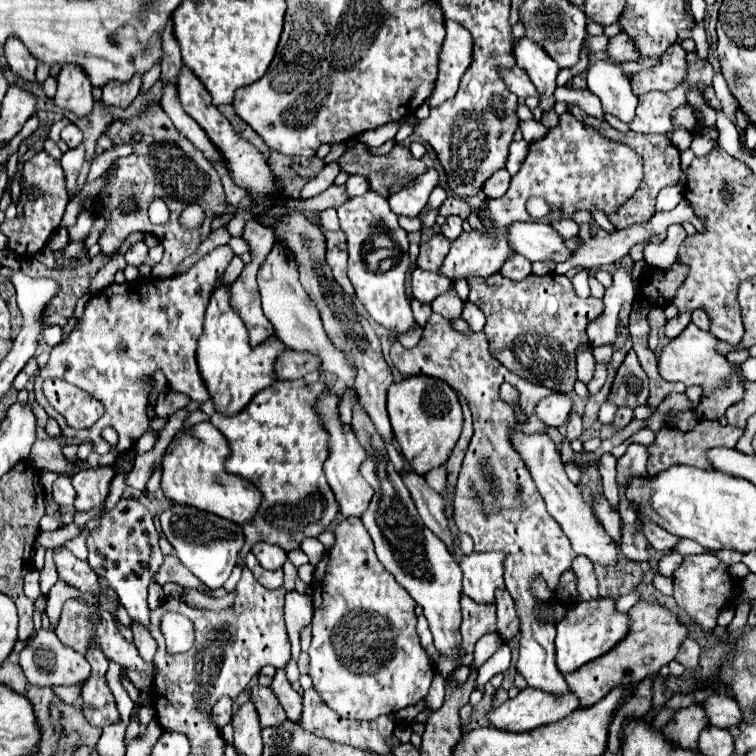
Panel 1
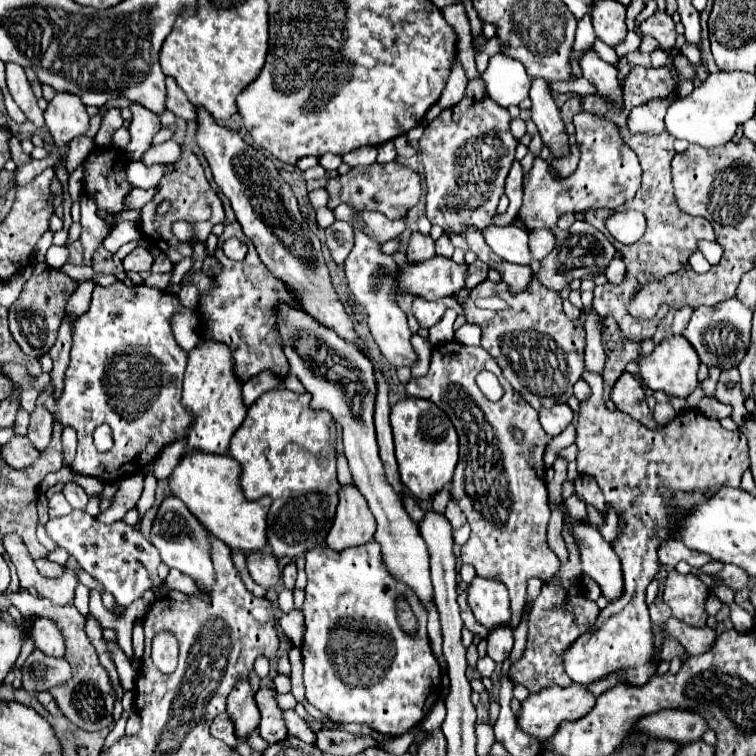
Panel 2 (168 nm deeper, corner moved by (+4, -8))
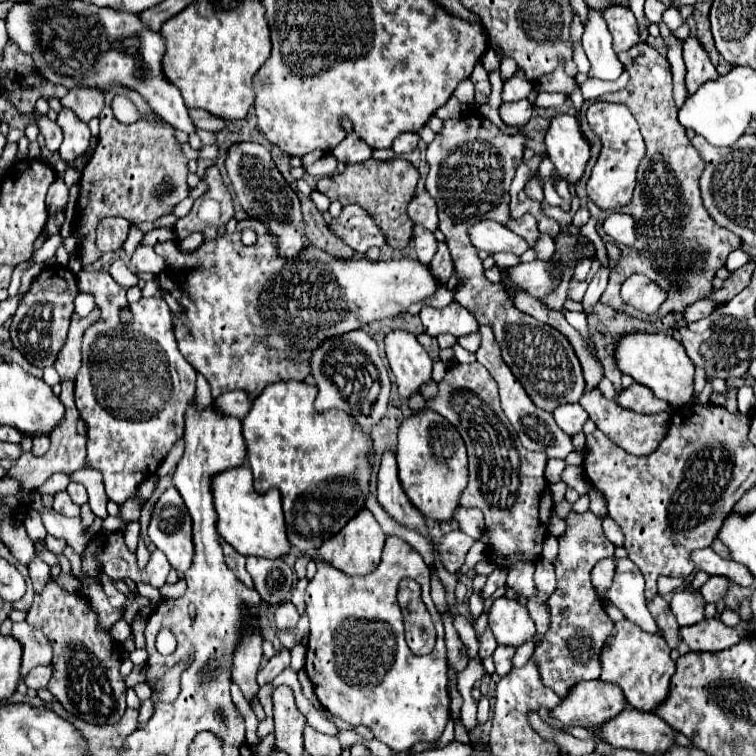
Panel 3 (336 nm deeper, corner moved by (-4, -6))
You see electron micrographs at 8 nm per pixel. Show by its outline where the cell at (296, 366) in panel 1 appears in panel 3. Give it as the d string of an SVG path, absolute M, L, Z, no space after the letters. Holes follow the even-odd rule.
M228 391L228 393L222 393L214 403L216 403L216 409L220 409L220 413L234 415L238 419L244 419L248 415L250 407L252 407L252 399L244 391Z

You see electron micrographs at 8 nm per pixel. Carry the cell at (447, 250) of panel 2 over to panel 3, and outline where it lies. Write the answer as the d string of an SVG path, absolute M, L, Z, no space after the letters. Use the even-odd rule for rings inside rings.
M444 241L438 245L438 251L436 251L430 267L432 267L432 273L436 273L436 277L440 277L442 283L446 283L450 279L450 273L454 267L452 267L452 255L448 253L448 245Z

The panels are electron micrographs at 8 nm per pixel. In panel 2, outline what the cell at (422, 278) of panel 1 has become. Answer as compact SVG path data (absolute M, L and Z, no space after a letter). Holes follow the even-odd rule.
M444 297L444 299L436 299L436 301L426 301L426 299L414 299L412 303L412 313L418 321L420 327L424 329L430 329L432 325L436 325L442 317L444 317L444 311L454 307L458 315L462 315L462 307L458 303L456 297Z

